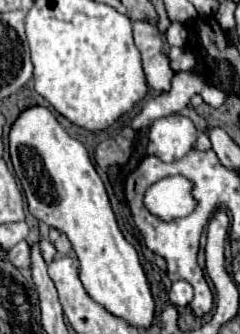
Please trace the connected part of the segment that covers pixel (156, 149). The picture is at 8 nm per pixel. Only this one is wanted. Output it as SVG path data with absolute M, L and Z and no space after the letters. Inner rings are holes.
M168 115L152 123L148 137L148 153L164 163L172 163L182 159L194 147L196 127L188 117Z

